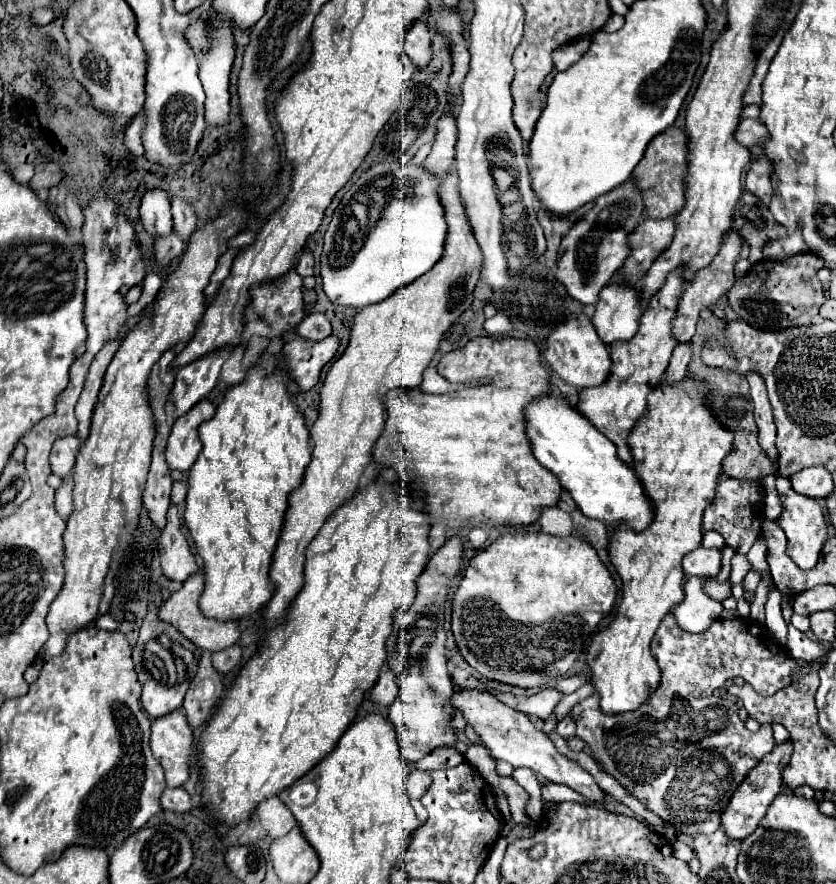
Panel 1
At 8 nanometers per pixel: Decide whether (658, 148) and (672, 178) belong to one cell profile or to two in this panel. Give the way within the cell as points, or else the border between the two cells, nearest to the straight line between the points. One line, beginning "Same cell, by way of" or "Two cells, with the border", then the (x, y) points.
Same cell, by way of (671, 162)

